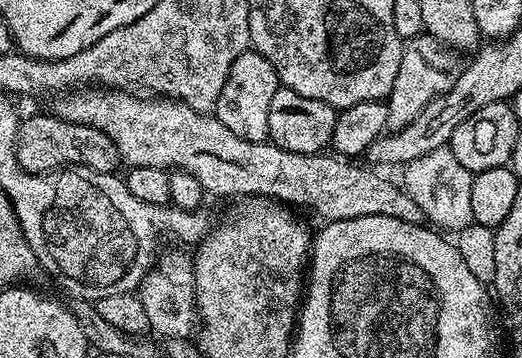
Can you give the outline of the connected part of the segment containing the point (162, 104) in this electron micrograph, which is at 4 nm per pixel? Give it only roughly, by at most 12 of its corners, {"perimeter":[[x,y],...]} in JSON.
{"perimeter":[[111,88],[54,113],[129,167],[185,170],[209,195],[313,206],[329,222],[422,208],[328,152],[247,142],[175,98]]}

